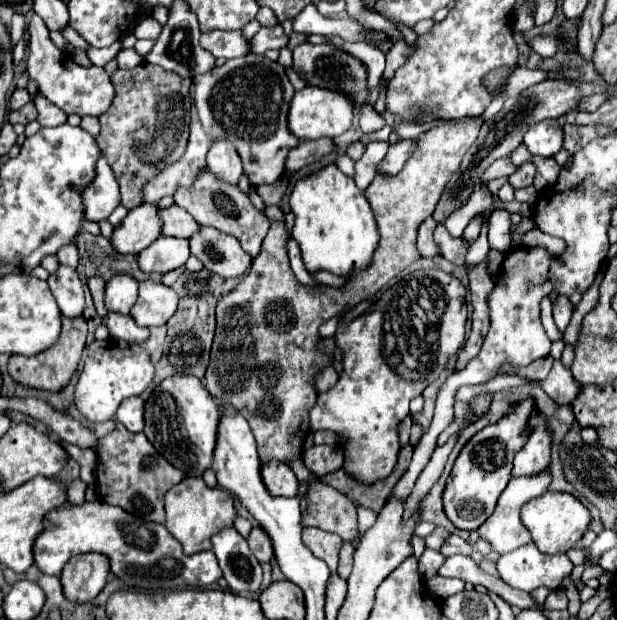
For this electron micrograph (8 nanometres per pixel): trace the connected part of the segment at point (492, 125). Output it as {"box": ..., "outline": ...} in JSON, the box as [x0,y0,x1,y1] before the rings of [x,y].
{"box":[433,79,581,225],"outline":[[[567,79],[543,81],[543,83],[537,83],[537,85],[521,91],[517,97],[507,99],[505,105],[503,105],[503,109],[493,119],[489,119],[489,121],[485,121],[481,125],[477,141],[465,153],[465,157],[463,157],[463,161],[459,165],[459,171],[455,171],[453,177],[451,177],[451,181],[445,185],[445,191],[443,191],[443,195],[441,195],[439,203],[437,203],[437,209],[433,213],[433,219],[437,221],[437,225],[441,225],[453,213],[453,209],[461,207],[471,197],[471,193],[475,191],[475,187],[481,183],[481,177],[483,177],[485,169],[493,161],[509,155],[523,141],[525,131],[531,125],[547,119],[547,115],[549,115],[549,119],[565,117],[567,111],[575,111],[577,109],[579,99],[581,97],[579,97],[579,91],[577,91],[575,83],[571,83]]]}

